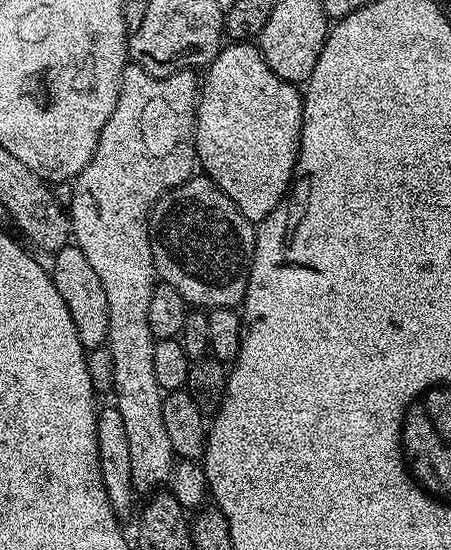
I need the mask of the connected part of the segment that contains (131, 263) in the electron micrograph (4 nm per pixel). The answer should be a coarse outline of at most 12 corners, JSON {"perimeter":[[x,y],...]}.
{"perimeter":[[123,70],[73,180],[133,485],[177,462],[153,374],[155,200],[197,171],[194,70]]}

